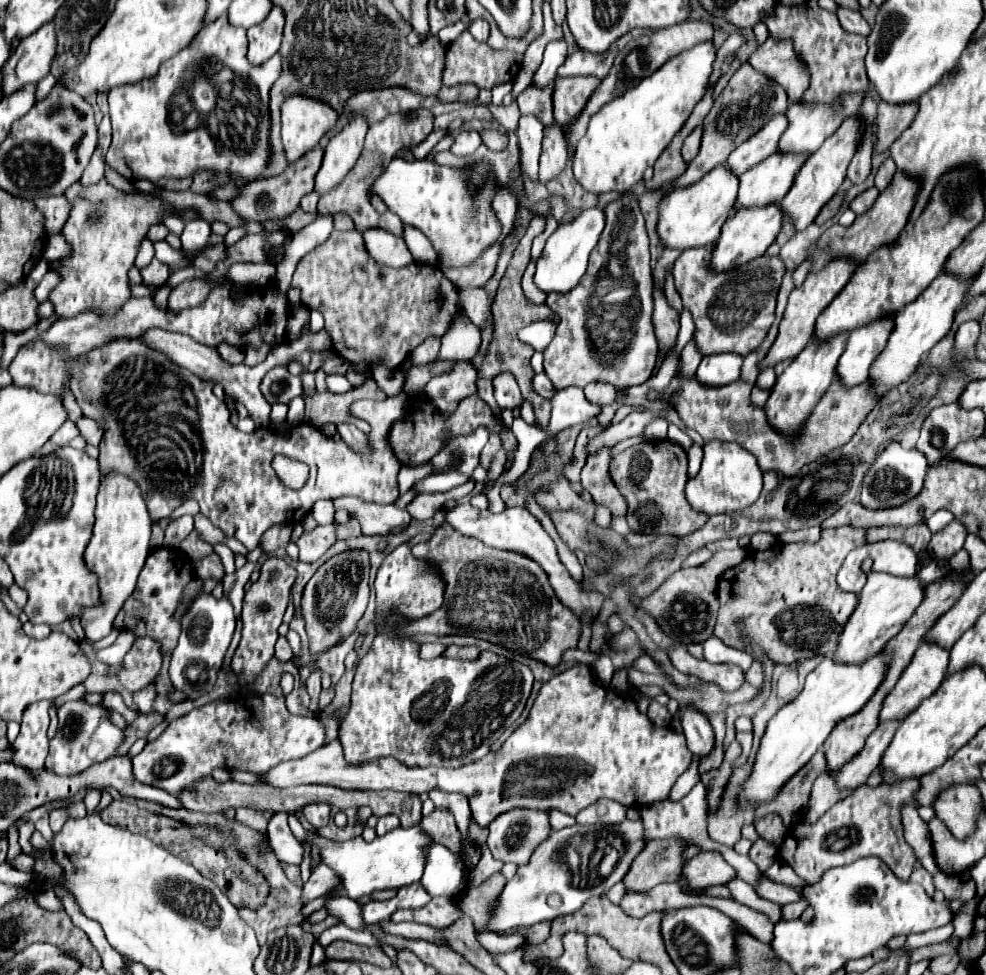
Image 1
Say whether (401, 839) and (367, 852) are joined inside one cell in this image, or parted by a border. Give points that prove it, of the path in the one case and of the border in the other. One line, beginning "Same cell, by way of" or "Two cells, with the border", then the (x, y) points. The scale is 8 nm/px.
Same cell, by way of (384, 846)

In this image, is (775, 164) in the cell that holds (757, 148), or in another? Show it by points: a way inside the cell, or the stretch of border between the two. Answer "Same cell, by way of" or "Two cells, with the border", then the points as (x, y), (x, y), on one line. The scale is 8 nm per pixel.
Two cells, with the border (739, 176), (778, 150)

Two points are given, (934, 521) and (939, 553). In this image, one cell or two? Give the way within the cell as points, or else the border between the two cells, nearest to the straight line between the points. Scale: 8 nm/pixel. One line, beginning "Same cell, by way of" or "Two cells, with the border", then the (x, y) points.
Two cells, with the border (933, 534), (938, 533), (938, 531), (942, 531), (942, 529), (944, 529), (946, 525), (949, 525), (953, 520), (955, 520)

